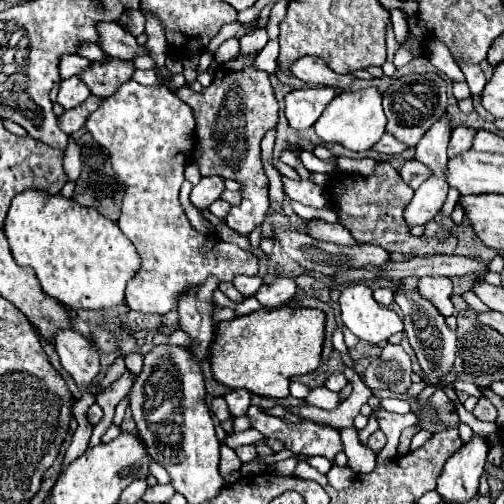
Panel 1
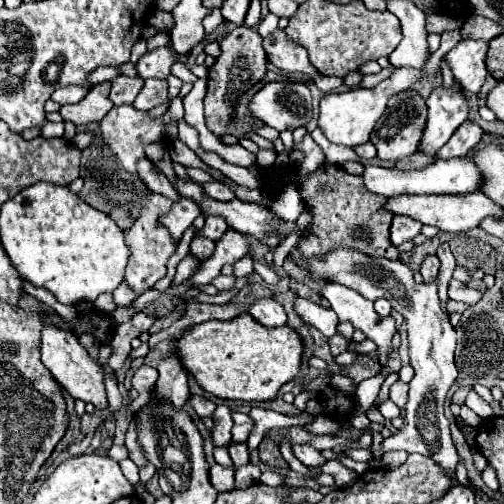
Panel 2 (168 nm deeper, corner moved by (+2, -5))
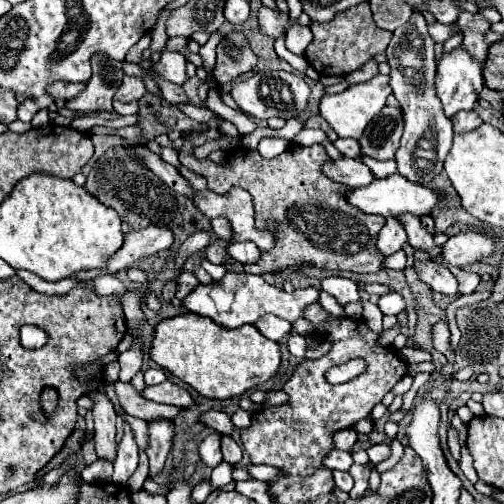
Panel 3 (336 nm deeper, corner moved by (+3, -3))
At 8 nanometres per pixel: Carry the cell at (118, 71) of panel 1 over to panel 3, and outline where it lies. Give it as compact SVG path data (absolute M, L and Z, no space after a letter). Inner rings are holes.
M125 77L121 87L115 93L115 99L123 101L123 103L131 103L131 101L139 101L145 93L147 93L147 89L145 89L145 83L141 77Z

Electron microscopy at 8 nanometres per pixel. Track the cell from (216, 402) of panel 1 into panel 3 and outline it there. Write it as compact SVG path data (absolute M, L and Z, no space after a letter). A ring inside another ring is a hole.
M163 381L163 383L153 385L153 387L143 387L141 397L149 399L149 401L155 401L155 403L175 405L175 407L189 407L189 405L193 405L191 395L185 389L181 389L175 383L171 383L171 381Z

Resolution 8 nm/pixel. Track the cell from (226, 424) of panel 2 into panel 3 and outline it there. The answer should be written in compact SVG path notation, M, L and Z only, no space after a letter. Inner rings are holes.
M211 433L209 437L203 439L203 443L199 445L199 455L201 455L201 463L205 463L207 467L215 469L223 459L221 459L221 451L219 451L219 433Z

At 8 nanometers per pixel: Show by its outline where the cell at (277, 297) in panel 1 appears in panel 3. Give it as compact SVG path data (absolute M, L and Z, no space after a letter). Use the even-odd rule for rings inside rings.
M265 315L263 319L259 319L259 323L255 323L255 327L271 341L279 341L283 335L287 335L291 331L291 323L275 317L275 315Z

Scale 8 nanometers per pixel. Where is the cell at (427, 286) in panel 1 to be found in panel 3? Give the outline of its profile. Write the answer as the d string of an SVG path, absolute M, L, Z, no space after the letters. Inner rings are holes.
M397 215L399 223L403 223L403 229L407 231L407 241L409 245L413 245L415 249L425 249L431 257L437 257L441 253L441 247L433 243L433 235L429 235L423 225L421 219L415 219L415 215Z

